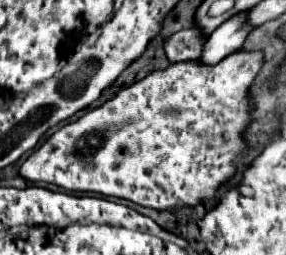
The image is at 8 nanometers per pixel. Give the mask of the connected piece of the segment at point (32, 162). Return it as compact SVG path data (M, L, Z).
M235 51L213 67L197 61L185 61L173 63L165 71L155 71L143 81L121 89L117 97L111 99L115 103L107 101L53 133L35 153L27 157L19 173L33 183L45 181L75 193L91 191L105 197L119 197L157 211L175 209L179 205L195 207L197 203L211 199L219 185L235 173L235 165L229 167L229 163L235 163L233 159L241 157L243 151L243 121L247 123L251 113L249 85L257 77L261 65L263 53Z

